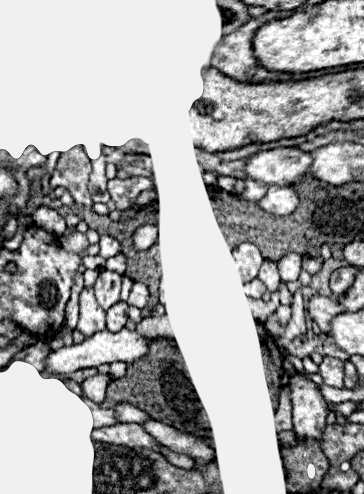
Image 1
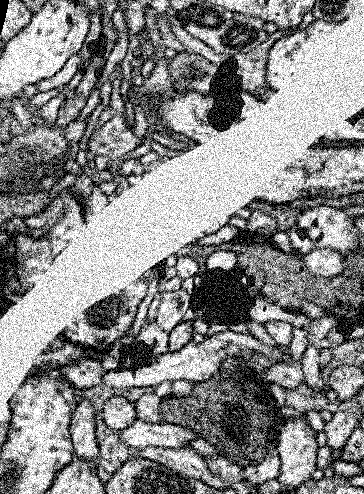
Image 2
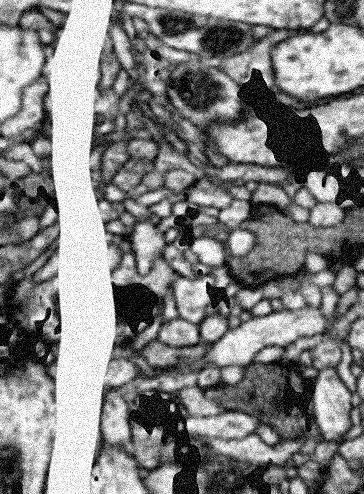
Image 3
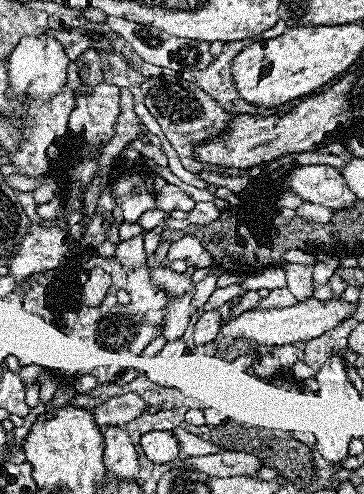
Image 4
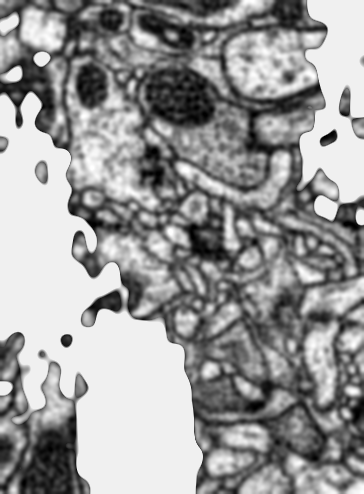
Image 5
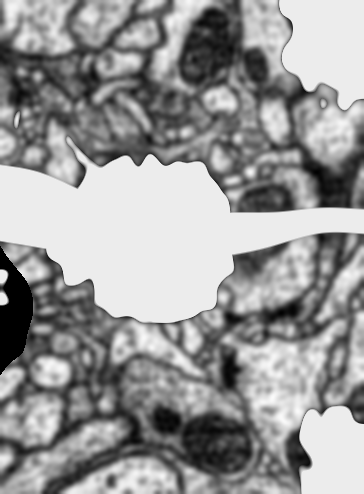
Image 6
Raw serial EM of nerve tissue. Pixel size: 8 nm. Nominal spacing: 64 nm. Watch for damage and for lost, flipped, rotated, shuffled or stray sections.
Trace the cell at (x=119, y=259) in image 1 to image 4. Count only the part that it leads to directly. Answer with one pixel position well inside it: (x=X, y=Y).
(x=205, y=289)

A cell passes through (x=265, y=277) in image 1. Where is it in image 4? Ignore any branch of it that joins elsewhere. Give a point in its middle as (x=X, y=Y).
(x=280, y=298)

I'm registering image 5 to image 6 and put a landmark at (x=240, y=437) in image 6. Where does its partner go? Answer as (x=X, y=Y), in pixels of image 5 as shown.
(x=157, y=104)

